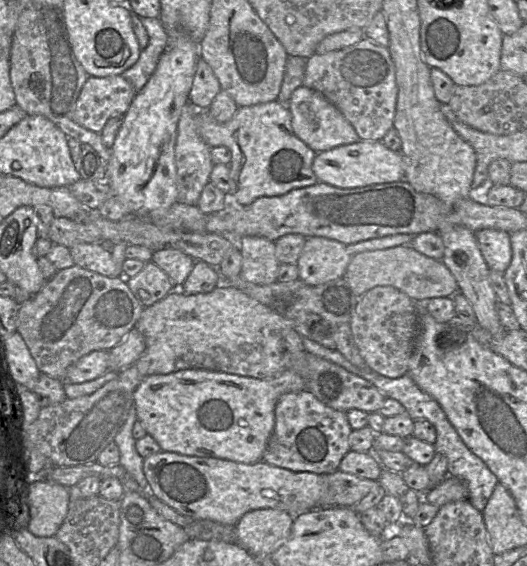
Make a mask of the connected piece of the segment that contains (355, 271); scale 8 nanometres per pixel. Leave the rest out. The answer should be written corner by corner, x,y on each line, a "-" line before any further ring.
396,246
387,249
364,251
351,256
351,260
341,279
350,286
352,292
361,297
376,286
391,286
413,301
434,297
452,297
459,291
458,284
441,260
427,257
410,246

